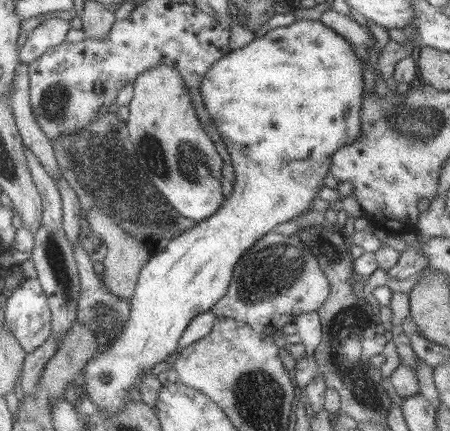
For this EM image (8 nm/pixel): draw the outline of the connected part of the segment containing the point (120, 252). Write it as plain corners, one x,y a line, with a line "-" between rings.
92,208
88,212
87,221
90,230
102,240
106,247
106,254
101,260
103,272
100,274
104,286
108,288
108,292
112,296
129,299
134,293
140,269
144,264
147,264
152,252
141,242
134,240
130,234
126,234
122,227
118,226
114,220
108,218
106,214
102,214
98,208

